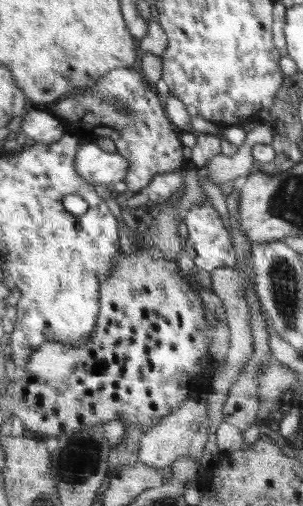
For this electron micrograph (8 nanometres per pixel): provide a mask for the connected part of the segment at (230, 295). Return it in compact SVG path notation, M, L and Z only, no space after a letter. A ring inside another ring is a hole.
M219 267L211 272L212 288L215 294L223 302L223 308L227 313L227 323L229 330L231 330L231 343L229 345L227 360L222 365L222 370L217 377L212 377L212 389L207 395L207 413L209 414L209 437L203 449L204 454L200 459L204 467L218 459L220 452L216 444L216 430L223 423L224 415L222 414L223 405L227 402L228 395L230 394L230 387L232 383L238 378L240 371L246 365L246 361L251 358L254 346L251 332L251 313L248 310L246 303L246 296L244 295L244 280L238 275L236 267Z

